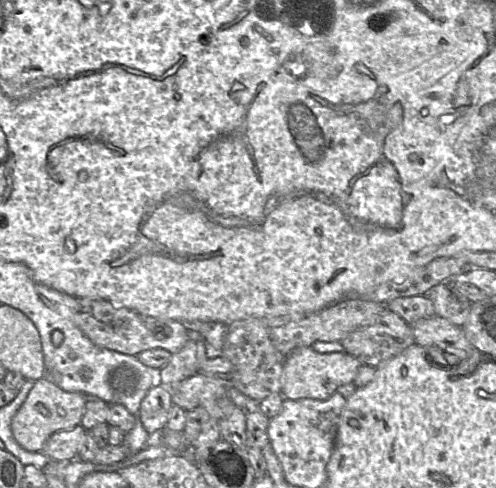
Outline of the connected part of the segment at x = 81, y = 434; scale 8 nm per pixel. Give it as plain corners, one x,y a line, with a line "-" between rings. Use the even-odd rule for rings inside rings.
82,425
53,433
44,447
44,454
52,460
71,461
78,458
87,430

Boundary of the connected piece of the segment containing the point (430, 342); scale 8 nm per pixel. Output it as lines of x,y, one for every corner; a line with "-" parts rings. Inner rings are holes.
433,316
412,325
415,343
442,368
453,368
474,352
479,352
466,338
464,330
445,318

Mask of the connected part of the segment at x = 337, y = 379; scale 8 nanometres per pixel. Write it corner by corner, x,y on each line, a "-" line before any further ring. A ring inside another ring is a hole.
298,347
287,357
282,376
282,395
285,399
327,400
337,389
355,380
362,363
346,352
318,353
312,347

